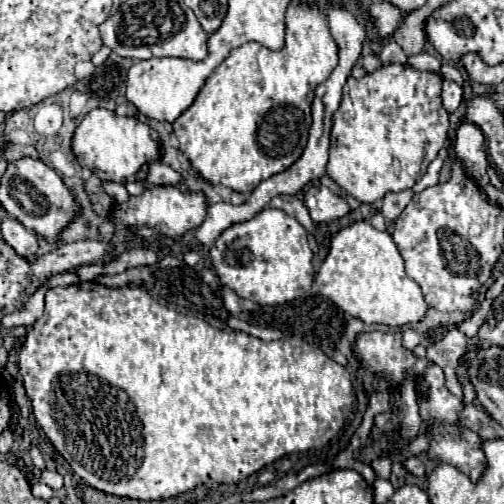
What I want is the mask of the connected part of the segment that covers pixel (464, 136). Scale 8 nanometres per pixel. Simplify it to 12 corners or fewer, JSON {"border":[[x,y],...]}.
{"border":[[463,122],[455,152],[465,172],[489,186],[487,148],[481,130]]}

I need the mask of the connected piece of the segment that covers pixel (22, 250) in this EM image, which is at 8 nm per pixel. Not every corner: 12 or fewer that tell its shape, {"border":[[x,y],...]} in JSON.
{"border":[[15,218],[1,236],[23,258],[37,252],[37,236]]}

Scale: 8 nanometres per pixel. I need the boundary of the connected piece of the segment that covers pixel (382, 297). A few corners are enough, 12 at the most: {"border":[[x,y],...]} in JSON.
{"border":[[355,222],[315,282],[365,324],[427,314],[391,234]]}

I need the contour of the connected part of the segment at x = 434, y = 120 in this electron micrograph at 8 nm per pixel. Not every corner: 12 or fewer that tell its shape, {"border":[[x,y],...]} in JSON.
{"border":[[349,76],[327,174],[365,204],[413,188],[447,142],[443,78]]}

